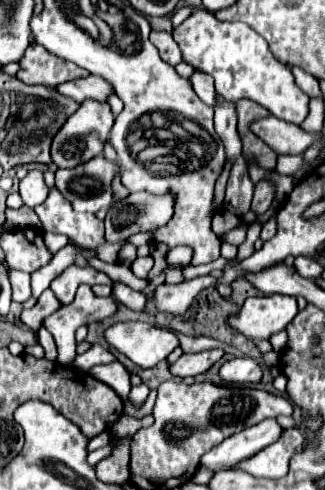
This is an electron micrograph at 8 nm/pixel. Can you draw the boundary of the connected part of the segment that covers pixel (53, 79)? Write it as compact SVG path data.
M40 44L28 46L26 54L20 60L20 72L16 74L24 84L48 84L58 86L76 78L88 76L88 70L56 58L54 54L48 54Z

